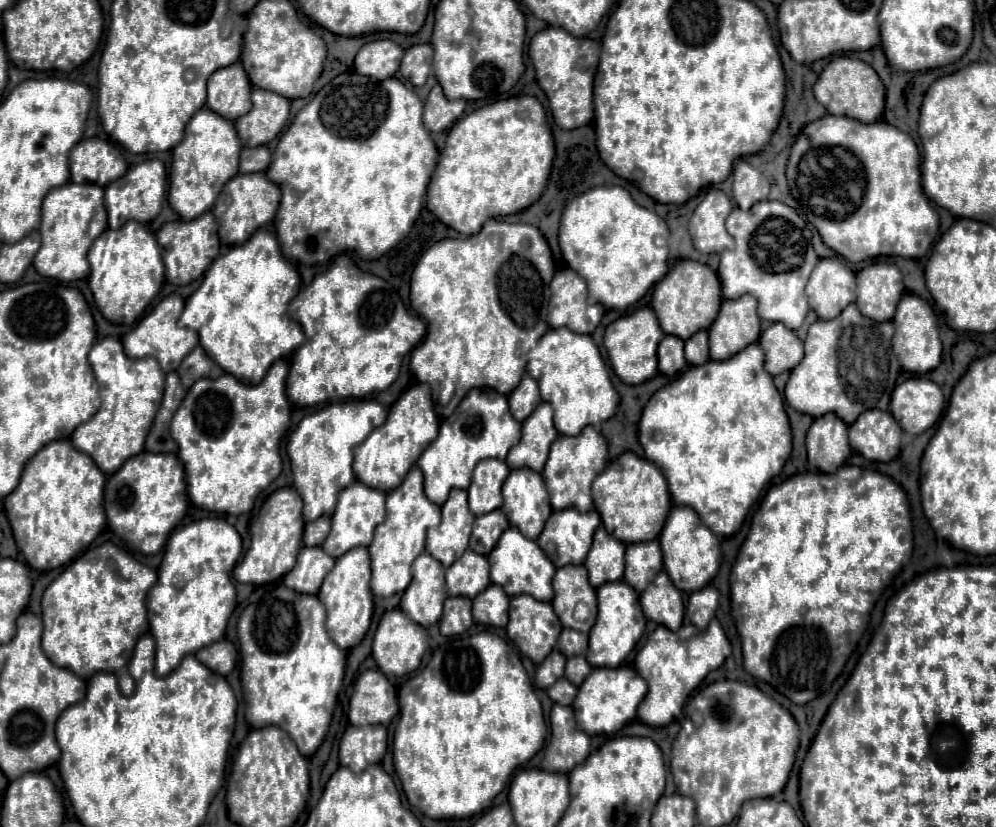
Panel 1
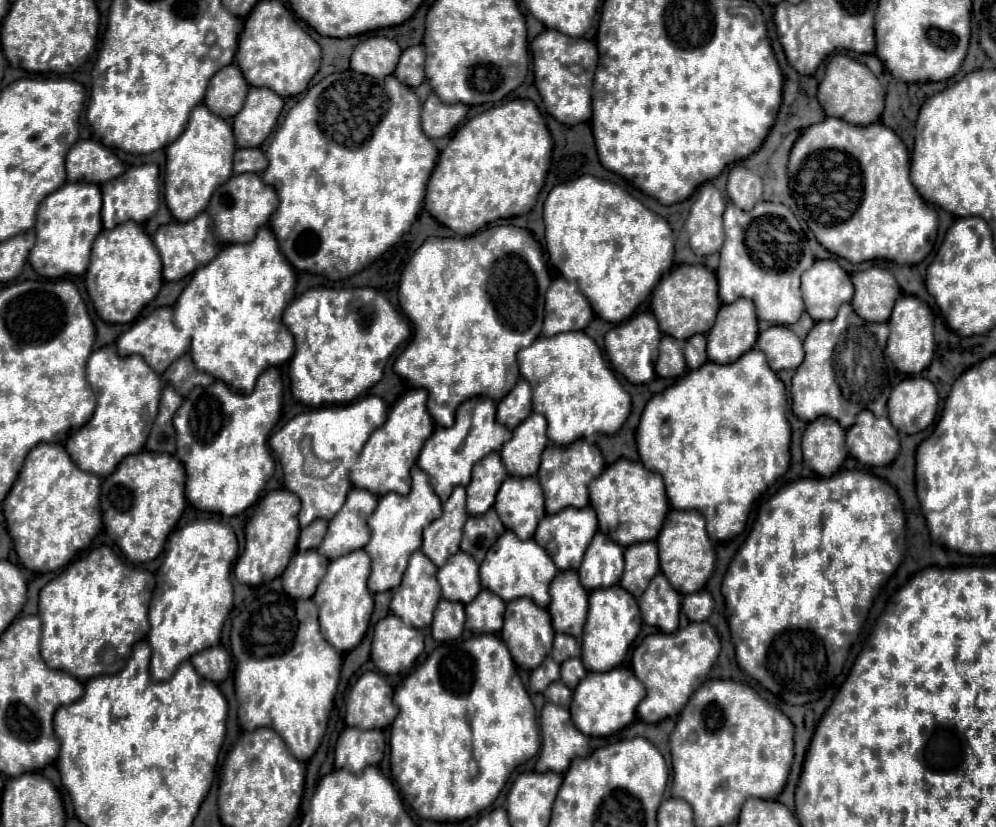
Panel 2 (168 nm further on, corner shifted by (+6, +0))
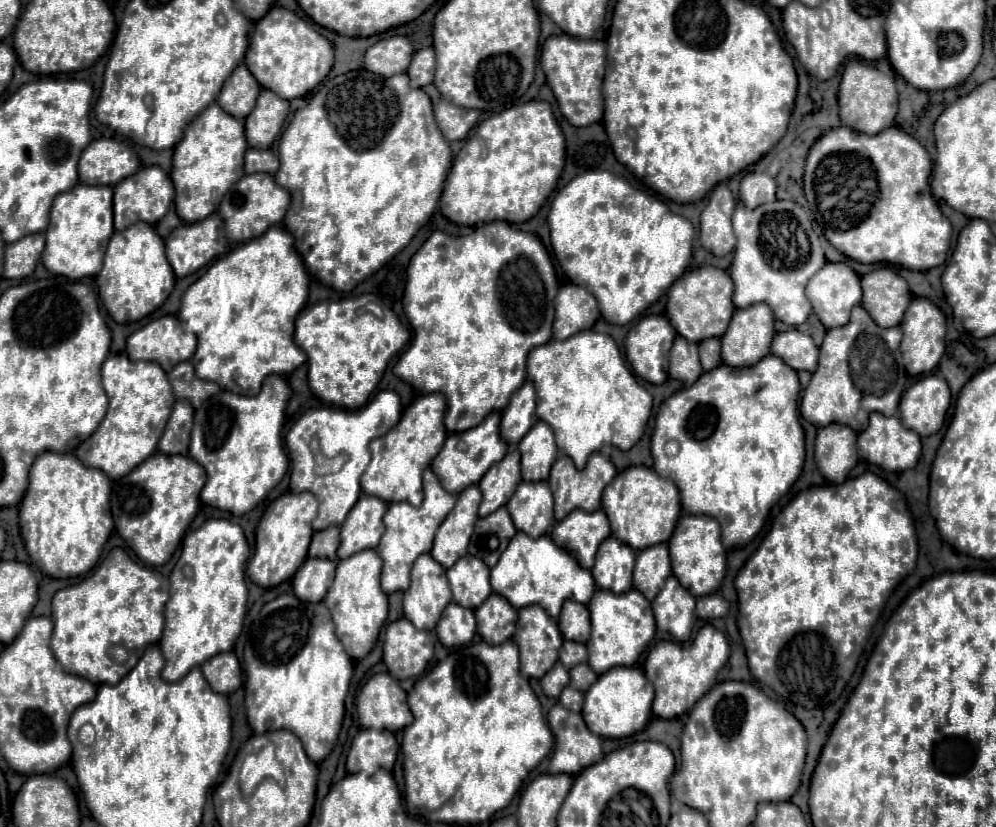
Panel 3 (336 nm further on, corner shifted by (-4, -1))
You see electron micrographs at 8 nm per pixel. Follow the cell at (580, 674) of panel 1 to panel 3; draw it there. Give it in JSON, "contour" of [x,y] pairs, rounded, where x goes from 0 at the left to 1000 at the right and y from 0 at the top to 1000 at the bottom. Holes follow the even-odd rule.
{"contour":[[[589,802],[575,807],[571,814],[573,814],[573,831],[579,831],[579,836],[583,836],[583,838],[587,838],[599,823],[597,811]]]}

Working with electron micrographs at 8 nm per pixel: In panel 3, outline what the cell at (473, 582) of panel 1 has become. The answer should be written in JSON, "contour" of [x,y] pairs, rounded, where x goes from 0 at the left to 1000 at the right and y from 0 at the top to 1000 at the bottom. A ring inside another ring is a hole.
{"contour":[[[475,671],[463,674],[453,688],[449,688],[451,707],[455,715],[455,727],[463,734],[479,736],[491,719],[491,686]]]}

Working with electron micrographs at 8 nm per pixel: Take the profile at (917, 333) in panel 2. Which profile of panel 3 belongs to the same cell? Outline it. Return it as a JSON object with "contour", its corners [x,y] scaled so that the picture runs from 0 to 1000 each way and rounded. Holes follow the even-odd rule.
{"contour":[[[917,362],[917,366],[911,371],[907,391],[907,412],[905,412],[905,429],[907,439],[913,453],[925,453],[933,451],[943,441],[943,434],[949,424],[949,381],[941,369],[937,369],[933,362]]]}

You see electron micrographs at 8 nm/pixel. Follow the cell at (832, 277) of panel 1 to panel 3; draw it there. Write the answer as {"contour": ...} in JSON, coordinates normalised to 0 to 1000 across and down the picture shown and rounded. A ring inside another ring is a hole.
{"contour":[[[828,318],[828,323],[824,323],[824,328],[820,328],[812,342],[810,342],[810,362],[816,369],[816,378],[822,383],[822,388],[830,395],[844,395],[848,391],[852,391],[852,378],[854,374],[864,366],[864,342],[862,342],[862,333],[850,323],[848,318]]]}

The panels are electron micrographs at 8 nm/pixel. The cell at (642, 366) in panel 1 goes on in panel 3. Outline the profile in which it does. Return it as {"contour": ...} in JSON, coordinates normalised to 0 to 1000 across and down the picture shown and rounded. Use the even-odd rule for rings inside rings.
{"contour":[[[668,381],[646,383],[628,410],[628,427],[636,449],[652,463],[666,463],[670,458],[670,429],[676,410],[678,398]]]}

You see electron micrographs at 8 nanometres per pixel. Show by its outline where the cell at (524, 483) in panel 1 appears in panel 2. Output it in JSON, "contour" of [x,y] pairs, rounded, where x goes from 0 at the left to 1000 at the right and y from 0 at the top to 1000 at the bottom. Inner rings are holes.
{"contour":[[[511,576],[501,590],[495,614],[501,622],[505,636],[515,641],[523,653],[535,651],[541,629],[547,624],[541,580],[537,576]]]}

